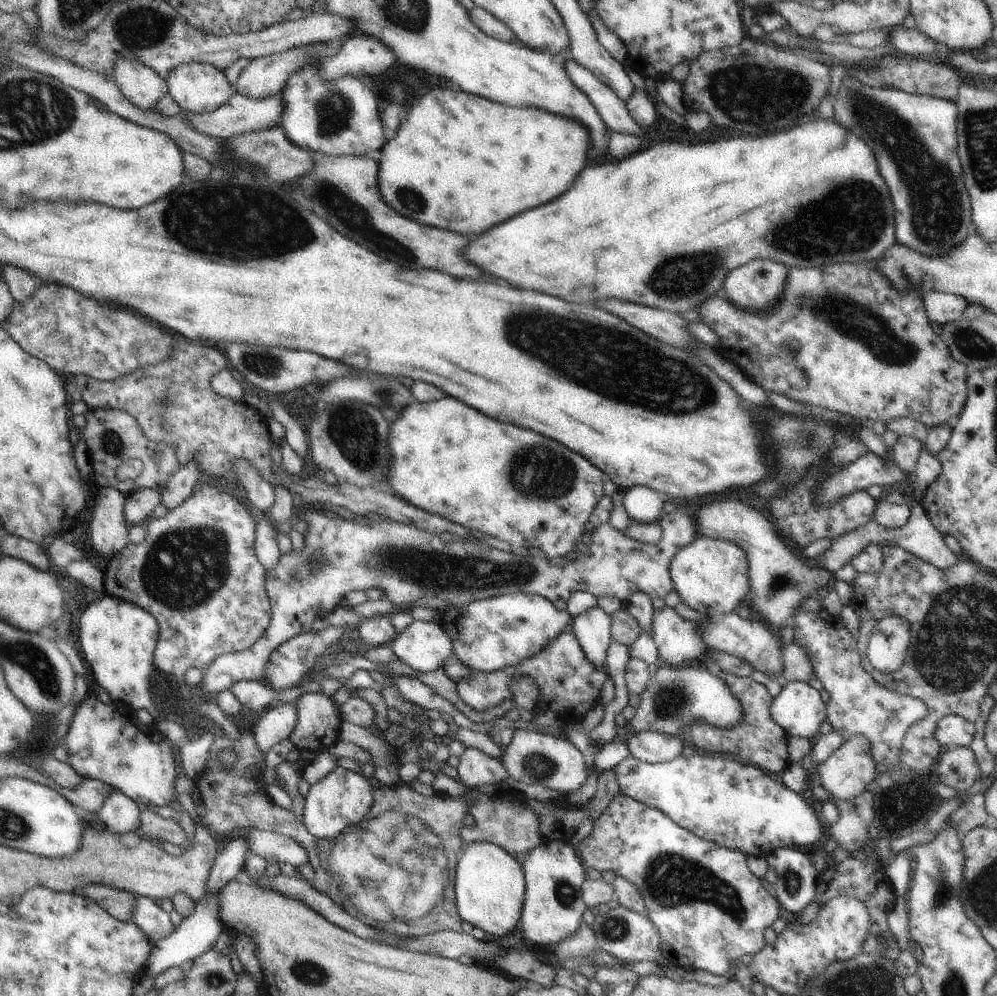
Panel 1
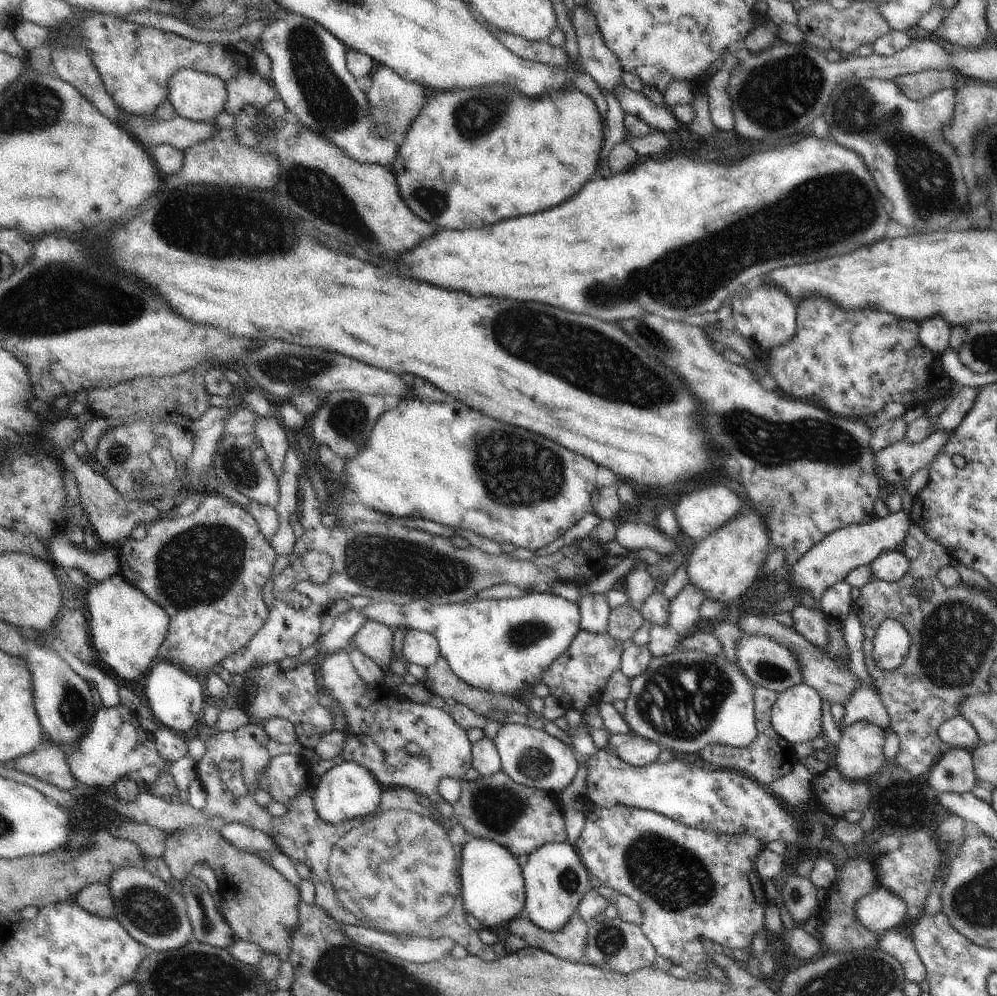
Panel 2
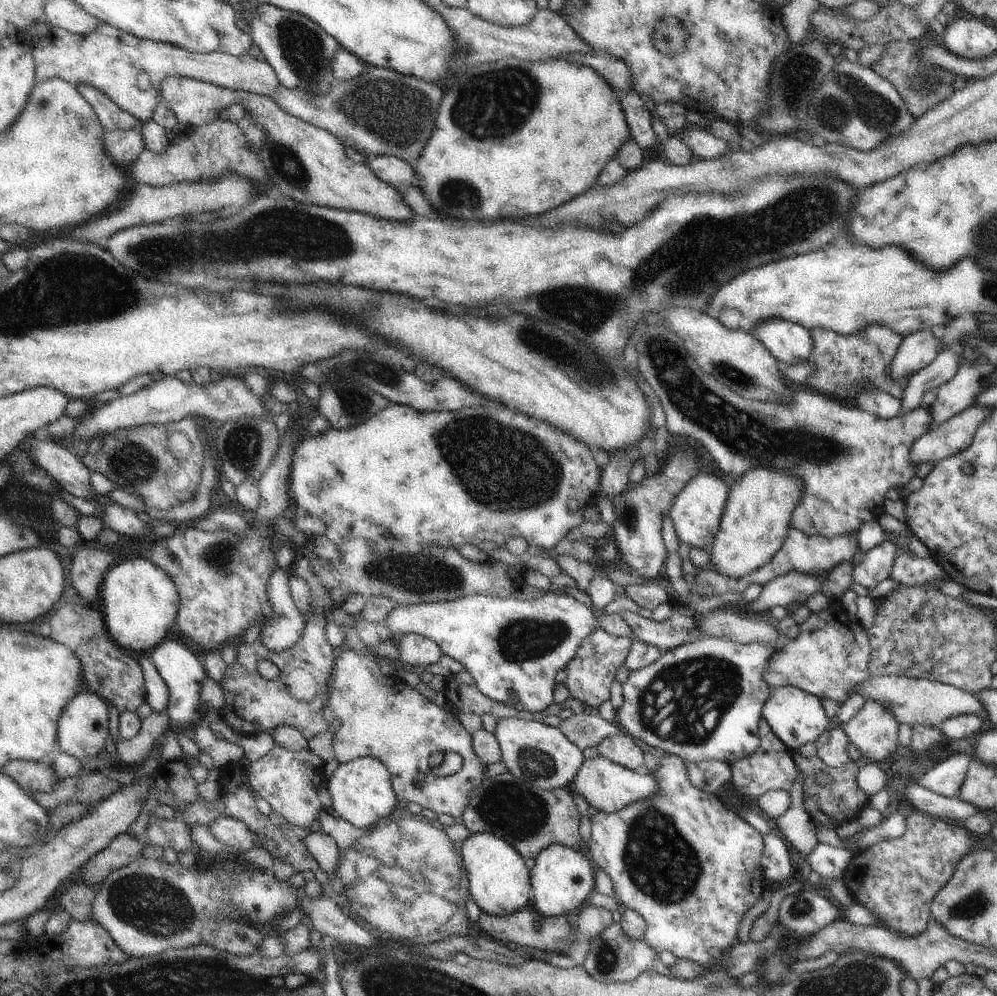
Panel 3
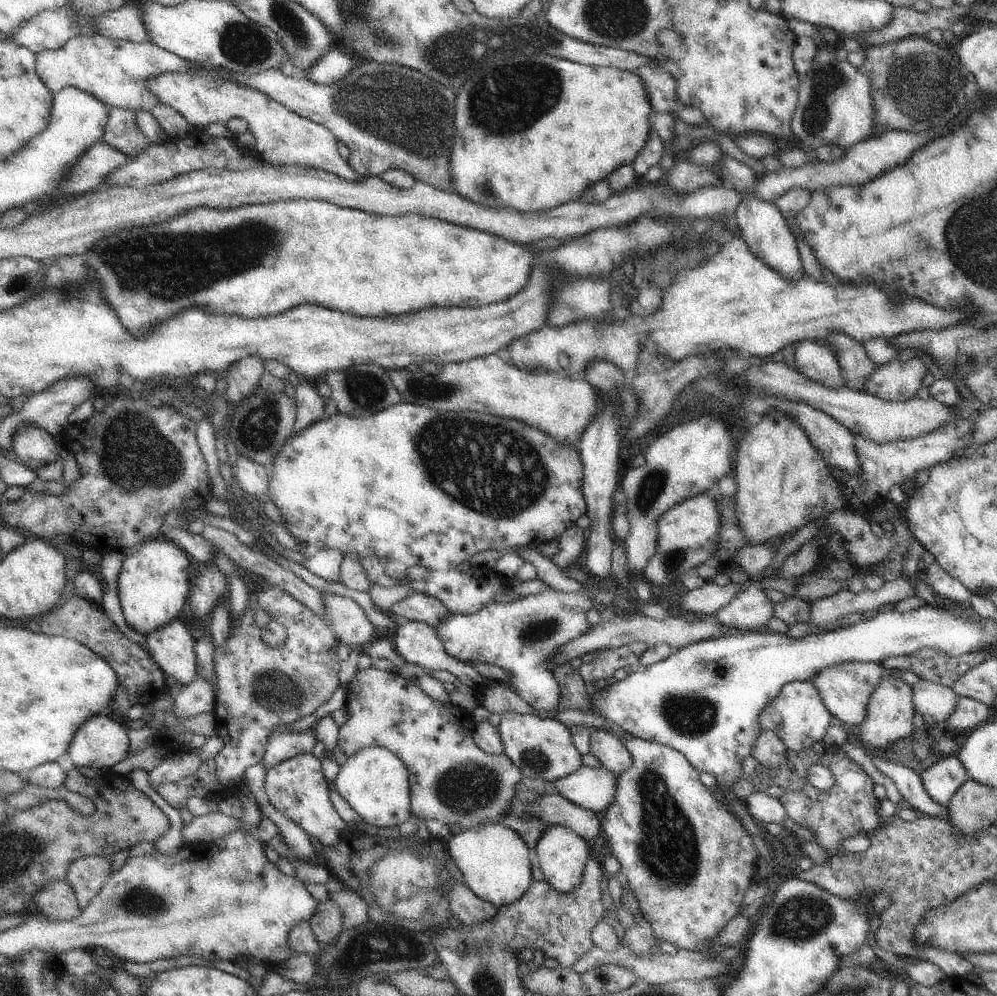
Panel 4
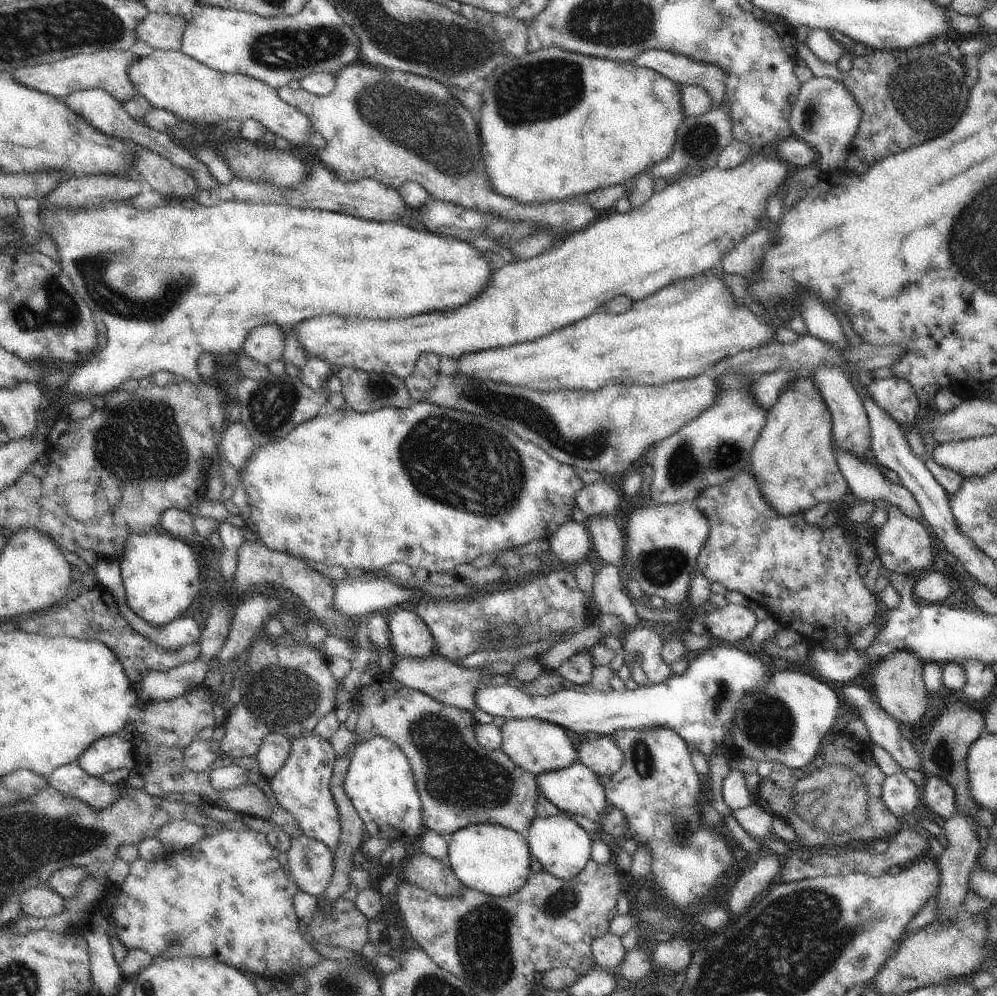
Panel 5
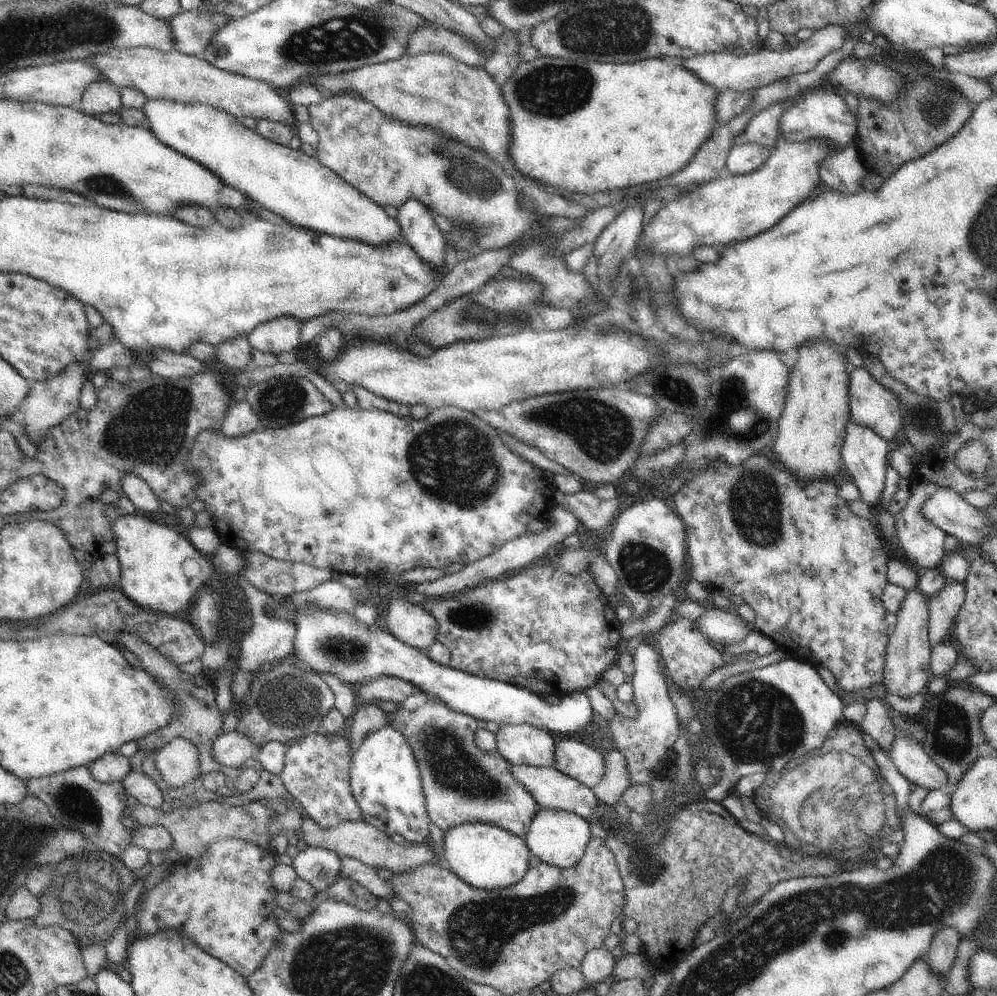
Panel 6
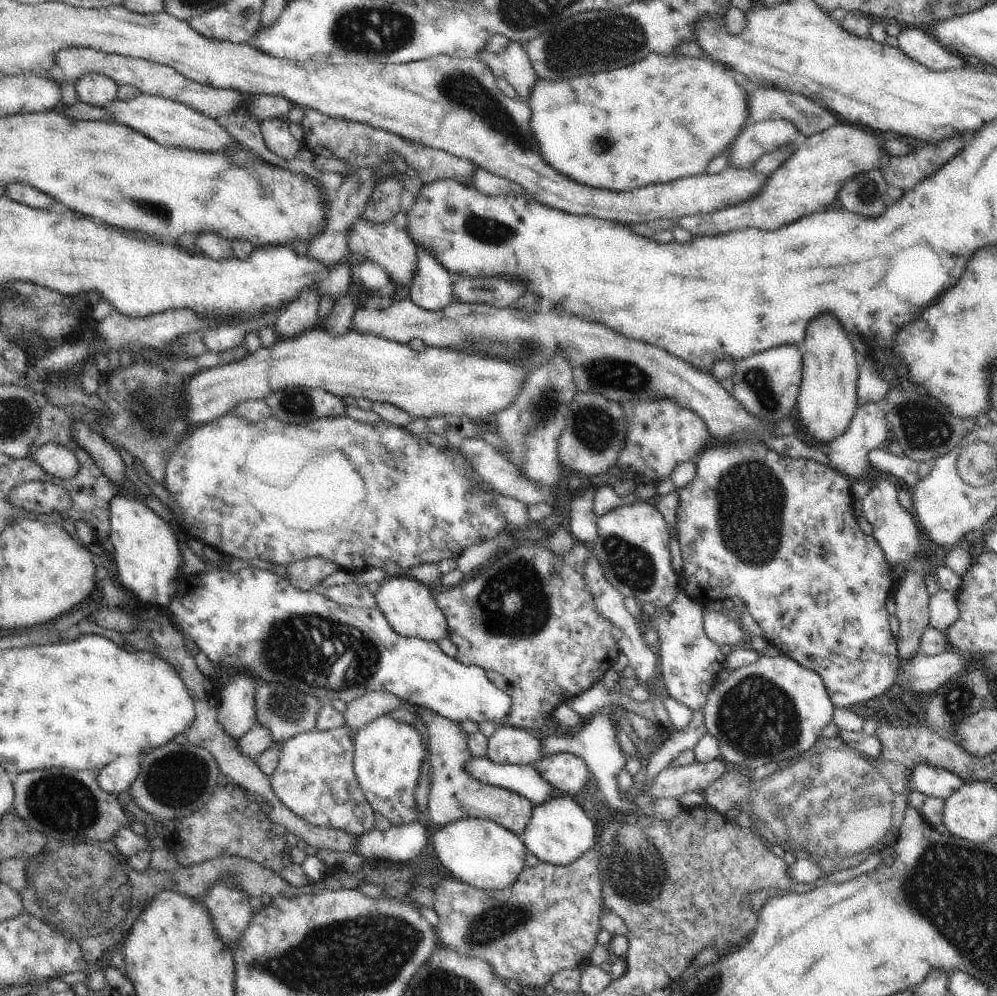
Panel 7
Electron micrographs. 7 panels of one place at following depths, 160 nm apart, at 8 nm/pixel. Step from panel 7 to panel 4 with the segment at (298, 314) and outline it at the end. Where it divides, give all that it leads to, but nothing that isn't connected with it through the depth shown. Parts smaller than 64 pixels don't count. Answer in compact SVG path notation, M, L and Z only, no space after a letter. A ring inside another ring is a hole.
M248 355L239 360L230 368L227 378L228 406L233 402L238 406L249 393L252 393L259 386L260 377L265 373L263 358L258 355Z

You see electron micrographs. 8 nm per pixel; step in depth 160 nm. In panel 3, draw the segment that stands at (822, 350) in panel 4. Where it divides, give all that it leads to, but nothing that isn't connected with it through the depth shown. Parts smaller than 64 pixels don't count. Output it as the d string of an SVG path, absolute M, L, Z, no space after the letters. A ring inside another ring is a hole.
M770 319L752 332L781 365L794 366L809 360L814 350L811 332L798 323Z

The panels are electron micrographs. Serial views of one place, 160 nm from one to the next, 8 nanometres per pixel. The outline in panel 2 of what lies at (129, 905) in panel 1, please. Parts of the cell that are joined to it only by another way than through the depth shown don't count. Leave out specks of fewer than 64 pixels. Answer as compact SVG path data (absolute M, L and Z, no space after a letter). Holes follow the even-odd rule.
M91 884L77 892L73 900L90 914L95 914L103 919L112 919L114 916L114 903L108 885Z

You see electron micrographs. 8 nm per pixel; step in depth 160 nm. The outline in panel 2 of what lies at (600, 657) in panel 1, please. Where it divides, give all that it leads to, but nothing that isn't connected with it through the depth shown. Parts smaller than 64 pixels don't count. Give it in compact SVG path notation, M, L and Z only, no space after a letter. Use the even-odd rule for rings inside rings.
M605 594L584 595L579 603L582 631L606 633L609 623L610 606Z

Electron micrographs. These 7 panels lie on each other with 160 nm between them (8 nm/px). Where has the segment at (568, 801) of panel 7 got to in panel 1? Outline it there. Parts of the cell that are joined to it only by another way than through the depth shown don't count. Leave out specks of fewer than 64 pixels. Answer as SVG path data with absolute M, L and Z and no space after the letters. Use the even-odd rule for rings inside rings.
M545 841L525 857L526 861L521 865L525 877L525 902L518 932L533 946L553 949L575 936L584 923L583 916L588 908L581 887L587 878L586 867L570 841Z

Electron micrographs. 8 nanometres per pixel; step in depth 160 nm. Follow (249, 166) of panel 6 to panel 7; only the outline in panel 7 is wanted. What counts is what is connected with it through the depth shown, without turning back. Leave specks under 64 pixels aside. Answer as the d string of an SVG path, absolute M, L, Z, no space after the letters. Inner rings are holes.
M141 93L140 96L129 101L123 101L116 97L111 103L100 108L103 108L109 115L112 122L141 132L162 146L196 148L196 150L220 150L220 148L227 149L228 147L239 149L242 147L209 115L158 95ZM363 214L353 227L352 232L350 232L350 252L362 254L366 260L372 260L372 262L376 262L381 267L384 267L390 282L394 284L394 287L398 288L398 296L409 295L410 287L419 270L417 246L414 246L414 244L405 231L395 228L392 221L385 224L372 225L363 218Z

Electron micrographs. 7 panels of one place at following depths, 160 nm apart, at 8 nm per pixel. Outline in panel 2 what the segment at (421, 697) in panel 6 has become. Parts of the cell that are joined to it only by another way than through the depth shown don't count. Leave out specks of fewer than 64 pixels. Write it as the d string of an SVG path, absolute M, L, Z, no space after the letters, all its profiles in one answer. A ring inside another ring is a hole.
M348 649L324 657L317 667L321 692L329 693L330 698L340 704L346 718L345 741L340 751L343 760L361 764L373 773L383 788L407 788L418 796L430 798L441 812L443 822L452 823L454 805L438 793L438 784L442 778L460 781L472 767L473 743L468 739L467 730L436 703L410 701L384 683L371 687L356 672ZM408 742L415 742L422 747L419 756L406 752Z

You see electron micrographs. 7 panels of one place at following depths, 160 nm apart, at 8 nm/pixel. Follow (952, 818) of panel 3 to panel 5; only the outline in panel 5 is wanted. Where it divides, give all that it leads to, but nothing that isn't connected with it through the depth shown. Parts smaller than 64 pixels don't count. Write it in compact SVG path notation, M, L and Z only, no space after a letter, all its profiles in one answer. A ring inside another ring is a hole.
M902 771L886 777L881 789L888 810L904 824L910 812L915 810L919 803L923 803L920 789Z

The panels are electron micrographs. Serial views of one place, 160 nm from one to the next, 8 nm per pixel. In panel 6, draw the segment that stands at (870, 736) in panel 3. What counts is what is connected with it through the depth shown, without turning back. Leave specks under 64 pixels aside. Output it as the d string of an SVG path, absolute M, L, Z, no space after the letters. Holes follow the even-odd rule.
M920 587L909 590L900 605L897 614L897 624L893 628L892 635L889 636L886 664L884 667L882 690L884 696L886 692L892 692L894 696L902 696L902 698L910 698L919 692L927 690L929 682L934 678L931 671L931 644L929 643L929 602L928 594Z

